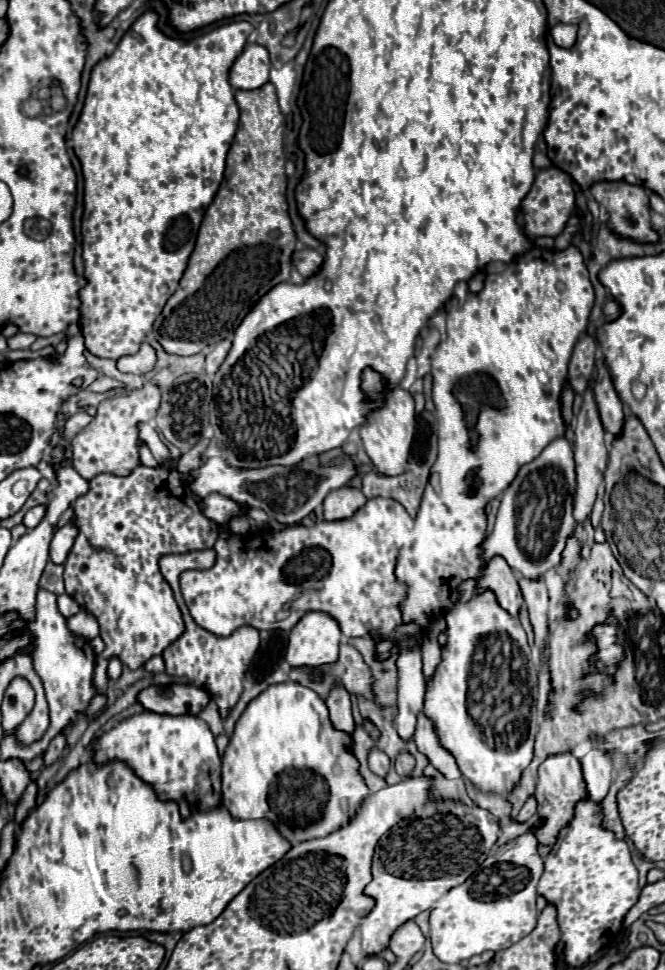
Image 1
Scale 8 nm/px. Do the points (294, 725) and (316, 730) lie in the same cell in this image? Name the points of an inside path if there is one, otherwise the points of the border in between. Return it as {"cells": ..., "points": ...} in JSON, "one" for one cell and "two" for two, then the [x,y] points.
{"cells":"one","points":[[306,720]]}

